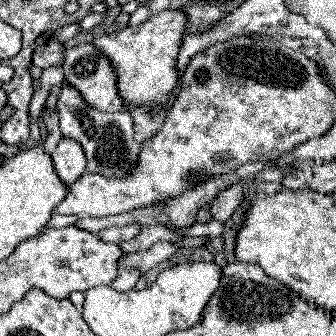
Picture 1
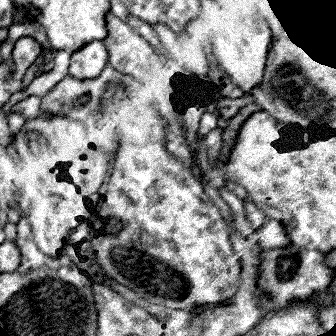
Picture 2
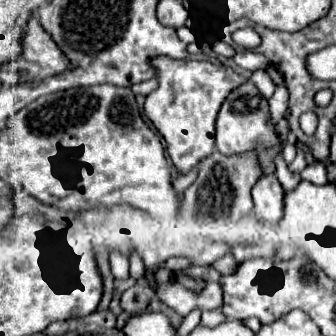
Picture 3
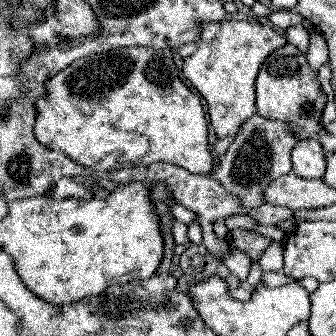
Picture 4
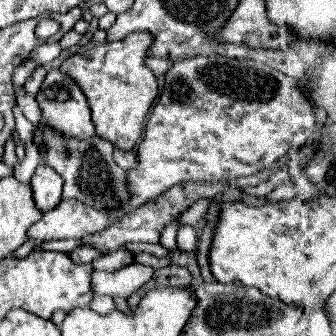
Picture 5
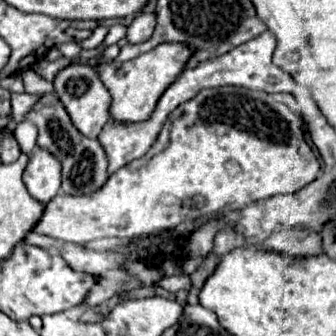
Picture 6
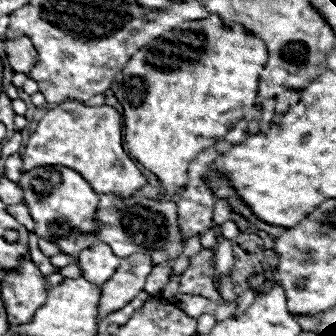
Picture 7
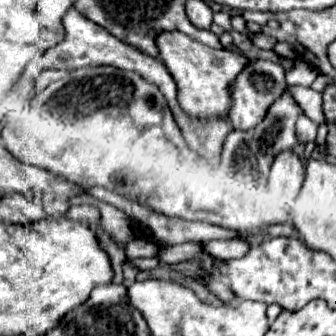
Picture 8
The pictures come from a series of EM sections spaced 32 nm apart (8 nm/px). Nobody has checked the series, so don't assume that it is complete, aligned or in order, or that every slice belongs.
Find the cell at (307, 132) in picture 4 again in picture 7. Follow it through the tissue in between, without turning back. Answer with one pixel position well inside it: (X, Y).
(63, 205)

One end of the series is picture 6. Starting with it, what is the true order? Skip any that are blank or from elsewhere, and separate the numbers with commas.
6, 8, 1, 2, 5, 3, 4, 7

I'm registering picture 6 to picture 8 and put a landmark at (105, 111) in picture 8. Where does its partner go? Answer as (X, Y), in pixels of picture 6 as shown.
(227, 128)

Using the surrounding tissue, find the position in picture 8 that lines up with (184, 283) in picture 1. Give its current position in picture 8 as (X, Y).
(168, 302)

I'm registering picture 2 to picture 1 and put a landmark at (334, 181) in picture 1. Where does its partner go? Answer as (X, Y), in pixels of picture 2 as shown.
(279, 235)

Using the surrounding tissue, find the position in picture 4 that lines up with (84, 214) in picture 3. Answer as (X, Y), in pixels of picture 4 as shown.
(124, 174)

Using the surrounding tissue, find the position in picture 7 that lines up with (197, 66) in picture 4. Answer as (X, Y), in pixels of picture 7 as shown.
(104, 117)

